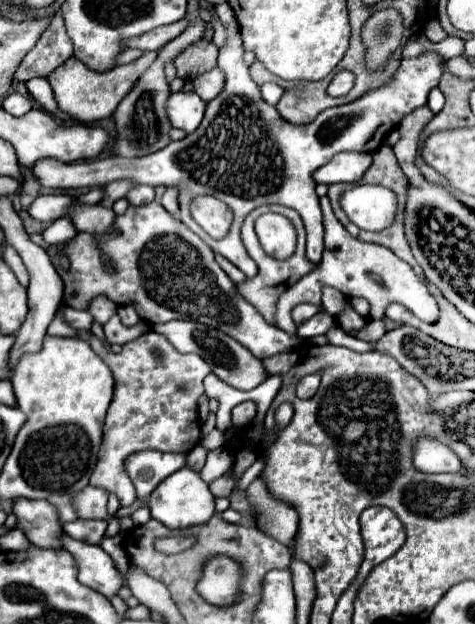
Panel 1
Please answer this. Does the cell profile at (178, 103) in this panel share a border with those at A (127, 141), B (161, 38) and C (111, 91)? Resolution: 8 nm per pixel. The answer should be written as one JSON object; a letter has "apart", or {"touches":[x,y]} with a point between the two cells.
{"A":{"touches":[166,111]},"B":"apart","C":"apart"}

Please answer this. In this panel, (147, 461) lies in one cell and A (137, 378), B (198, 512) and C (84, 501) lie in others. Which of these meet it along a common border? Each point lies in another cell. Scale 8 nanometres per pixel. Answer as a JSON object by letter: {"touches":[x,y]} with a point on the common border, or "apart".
{"A":{"touches":[142,451]},"B":{"touches":[164,478]},"C":"apart"}

